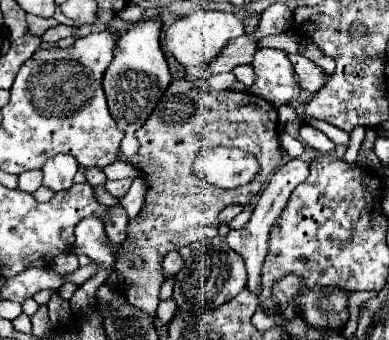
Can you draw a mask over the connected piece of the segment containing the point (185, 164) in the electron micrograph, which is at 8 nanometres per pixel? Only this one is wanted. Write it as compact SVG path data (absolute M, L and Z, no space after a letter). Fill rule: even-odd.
M178 79L172 81L170 87L164 91L164 95L160 97L154 113L148 117L148 121L136 131L140 149L136 155L132 155L128 161L140 169L140 173L144 175L144 181L148 183L148 191L144 195L144 207L142 211L128 223L128 235L126 235L126 243L118 249L118 261L116 261L116 269L118 273L124 277L126 281L126 299L130 305L136 305L138 309L144 309L144 313L148 313L148 317L156 319L156 307L158 307L158 293L160 293L160 285L164 281L162 273L160 273L160 259L172 251L172 249L180 249L186 247L194 241L200 241L204 237L216 237L218 235L218 213L232 203L242 203L242 205L250 205L256 195L262 191L264 183L270 177L256 177L252 183L244 185L244 187L236 187L236 189L218 189L202 179L198 179L194 175L194 159L196 153L202 147L240 147L248 153L252 153L258 163L260 163L260 171L264 175L272 175L280 163L282 163L282 151L280 151L280 139L278 139L278 111L274 105L260 105L260 97L254 97L252 93L238 93L238 91L204 91L200 87L194 85L194 81L188 79ZM134 259L142 259L142 267L134 267L132 261Z

